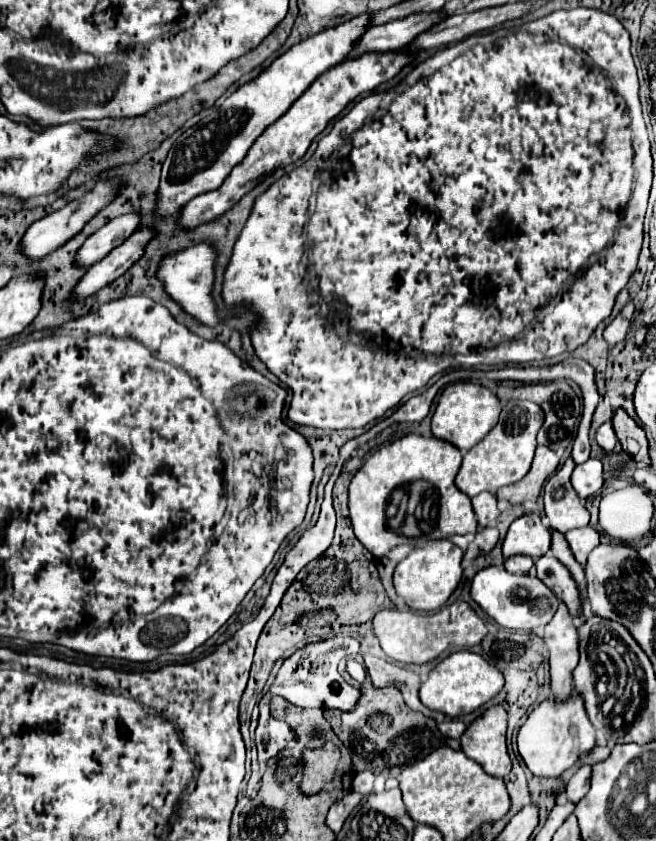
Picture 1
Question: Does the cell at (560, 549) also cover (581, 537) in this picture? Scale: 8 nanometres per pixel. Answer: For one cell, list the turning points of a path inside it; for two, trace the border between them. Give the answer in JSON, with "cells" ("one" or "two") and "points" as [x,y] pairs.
{"cells":"two","points":[[565,535],[566,542],[574,558],[584,568]]}

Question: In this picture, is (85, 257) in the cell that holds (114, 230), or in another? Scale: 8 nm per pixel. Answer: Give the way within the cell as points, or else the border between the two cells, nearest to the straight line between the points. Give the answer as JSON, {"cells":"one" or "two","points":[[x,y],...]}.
{"cells":"one","points":[[94,254]]}

